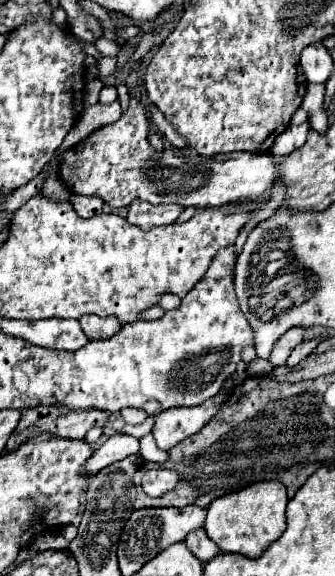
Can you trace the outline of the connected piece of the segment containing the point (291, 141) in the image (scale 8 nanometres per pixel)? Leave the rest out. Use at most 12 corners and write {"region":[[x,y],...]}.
{"region":[[309,122],[289,126],[269,152],[289,156],[305,144]]}

